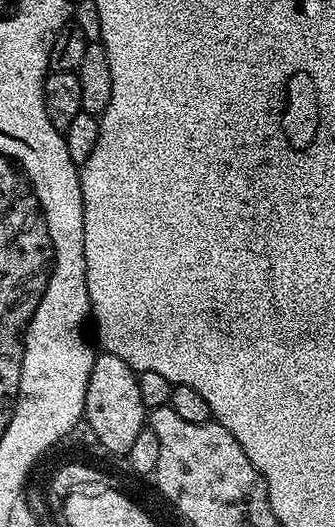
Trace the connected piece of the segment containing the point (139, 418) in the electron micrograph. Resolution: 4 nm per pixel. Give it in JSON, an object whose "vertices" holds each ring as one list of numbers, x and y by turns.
{"vertices":[[105,351,95,356,92,375,88,375,84,421,90,424,94,441,106,447,110,454,129,454,136,435,140,435,147,424,148,410,140,399,138,374,132,367,128,367,128,363,124,363,124,359]]}

